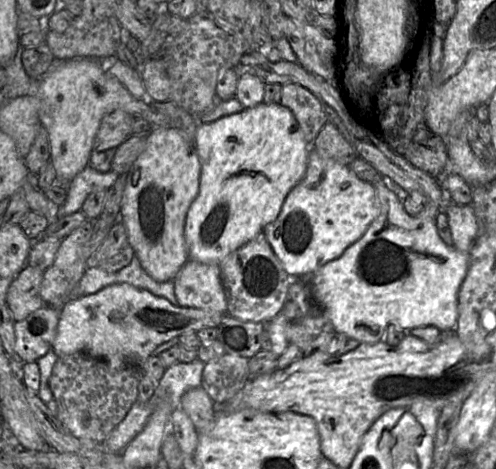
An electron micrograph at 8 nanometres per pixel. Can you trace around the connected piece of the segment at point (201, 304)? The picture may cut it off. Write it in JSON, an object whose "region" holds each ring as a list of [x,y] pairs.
{"region":[[[189,260],[173,282],[179,306],[227,313],[220,265]]]}

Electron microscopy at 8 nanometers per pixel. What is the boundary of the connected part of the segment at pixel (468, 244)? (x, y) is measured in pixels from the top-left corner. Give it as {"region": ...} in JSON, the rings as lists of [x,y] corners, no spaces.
{"region":[[[451,203],[444,211],[452,234],[452,246],[468,253],[479,234],[479,222],[472,206]]]}

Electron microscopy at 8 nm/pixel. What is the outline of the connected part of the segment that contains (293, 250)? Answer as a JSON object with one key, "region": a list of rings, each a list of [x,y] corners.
{"region":[[[309,144],[307,169],[302,180],[288,193],[277,218],[263,232],[290,277],[308,277],[324,264],[340,257],[365,233],[379,214],[379,203],[373,184],[360,179],[348,165],[325,158]]]}

